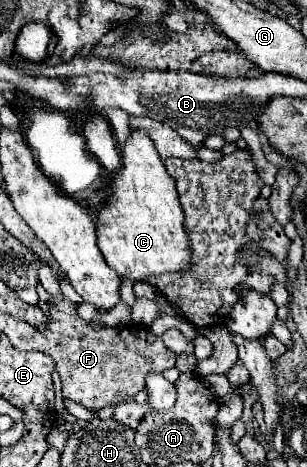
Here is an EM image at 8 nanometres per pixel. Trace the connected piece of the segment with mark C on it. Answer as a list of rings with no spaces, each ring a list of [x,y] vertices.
[[[133,131],[129,135],[125,153],[123,153],[123,169],[117,171],[111,179],[111,193],[105,199],[107,205],[103,205],[97,211],[97,245],[107,261],[107,265],[119,275],[127,277],[133,283],[143,283],[147,277],[163,275],[171,271],[187,271],[191,269],[191,241],[185,229],[183,209],[175,191],[173,179],[167,175],[167,169],[153,145],[153,141],[141,133]]]

